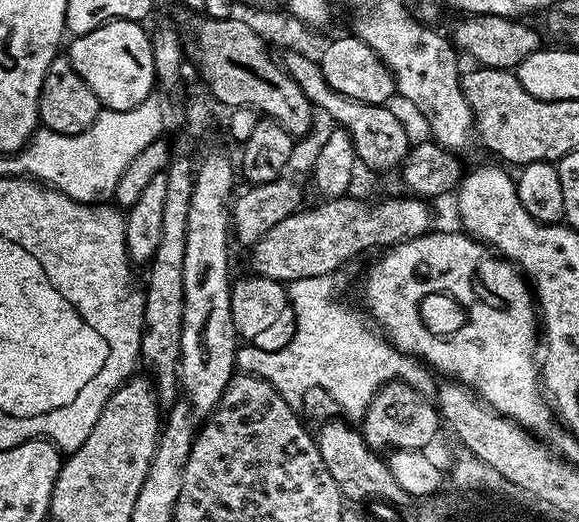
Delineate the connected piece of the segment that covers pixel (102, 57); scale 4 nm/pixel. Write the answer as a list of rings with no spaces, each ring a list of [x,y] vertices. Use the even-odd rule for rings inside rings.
[[[114,19],[92,29],[92,33],[75,35],[69,41],[68,54],[76,73],[88,81],[88,89],[96,93],[107,111],[136,109],[140,101],[151,98],[155,90],[154,58],[150,31],[132,19]]]

